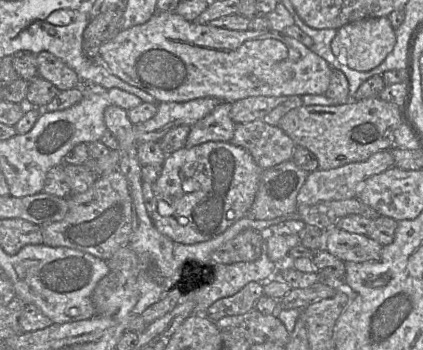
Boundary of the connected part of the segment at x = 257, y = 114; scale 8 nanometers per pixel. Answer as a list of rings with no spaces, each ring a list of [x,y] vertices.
[[[251,96],[232,103],[230,117],[235,124],[263,120],[274,108],[287,100],[286,96]]]

